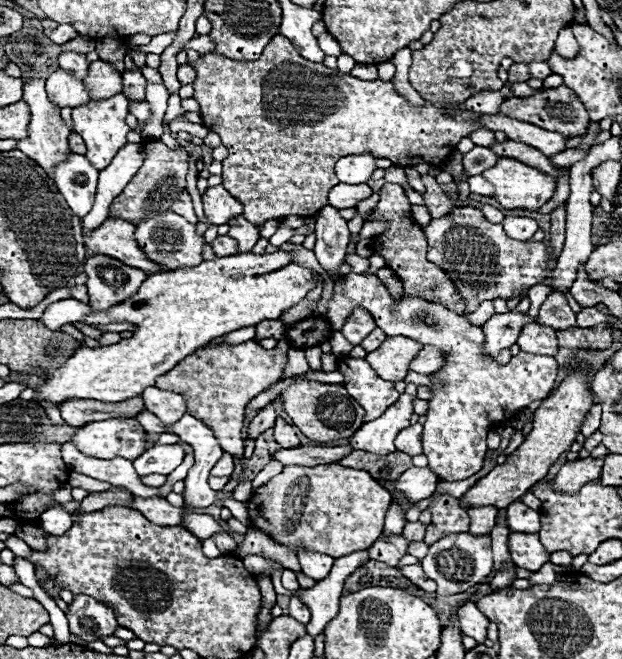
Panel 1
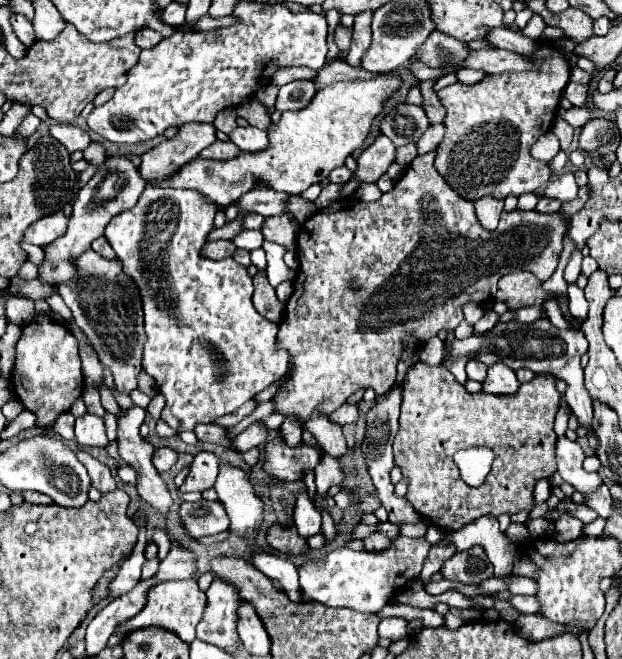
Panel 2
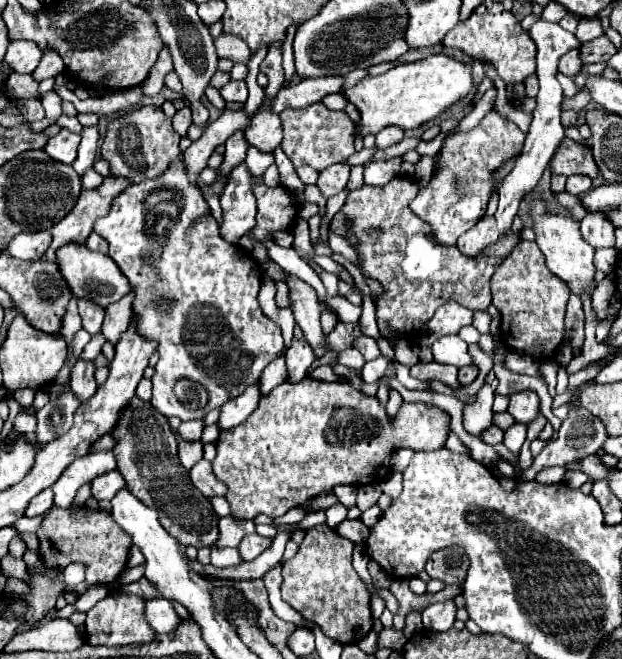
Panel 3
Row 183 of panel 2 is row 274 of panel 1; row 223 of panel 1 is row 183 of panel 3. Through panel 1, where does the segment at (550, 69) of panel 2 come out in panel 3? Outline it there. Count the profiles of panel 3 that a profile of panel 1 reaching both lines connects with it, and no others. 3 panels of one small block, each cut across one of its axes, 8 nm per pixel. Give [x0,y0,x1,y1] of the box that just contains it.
[410,110,522,246]

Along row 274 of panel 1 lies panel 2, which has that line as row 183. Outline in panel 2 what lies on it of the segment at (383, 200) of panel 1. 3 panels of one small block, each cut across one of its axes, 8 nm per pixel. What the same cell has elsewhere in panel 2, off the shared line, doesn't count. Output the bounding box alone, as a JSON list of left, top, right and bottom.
[272,150,566,424]

